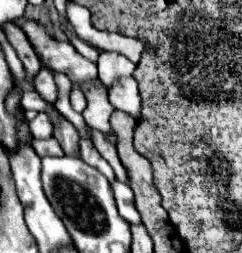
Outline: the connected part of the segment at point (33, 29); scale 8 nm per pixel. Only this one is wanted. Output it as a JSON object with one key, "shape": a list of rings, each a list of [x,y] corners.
{"shape":[[[21,16],[17,20],[17,24],[27,34],[41,64],[53,72],[63,72],[69,76],[69,80],[73,82],[73,90],[71,90],[73,110],[83,112],[87,98],[83,94],[81,84],[89,82],[89,80],[97,80],[97,66],[93,62],[89,62],[87,58],[83,58],[73,48],[73,44],[55,40],[39,20]]]}

